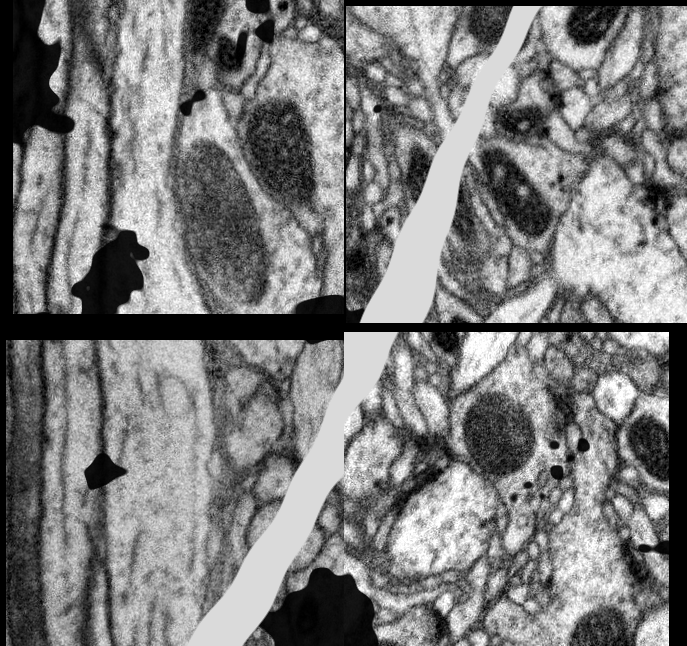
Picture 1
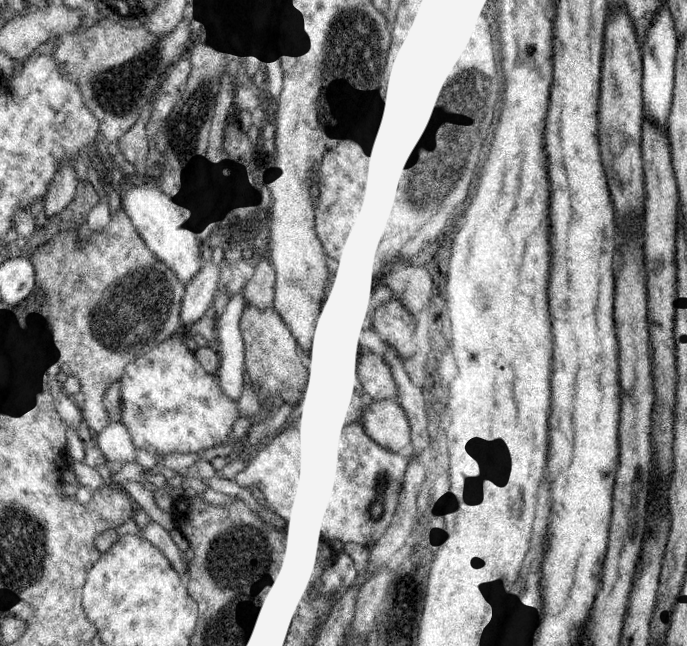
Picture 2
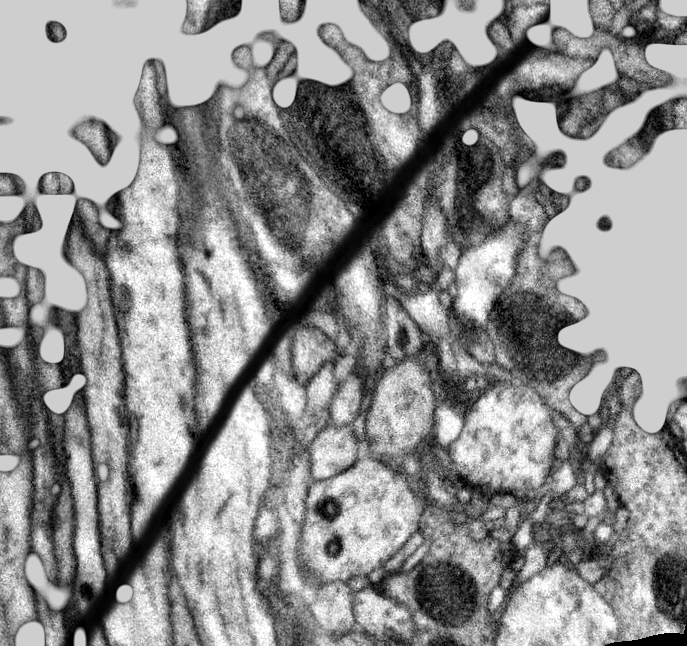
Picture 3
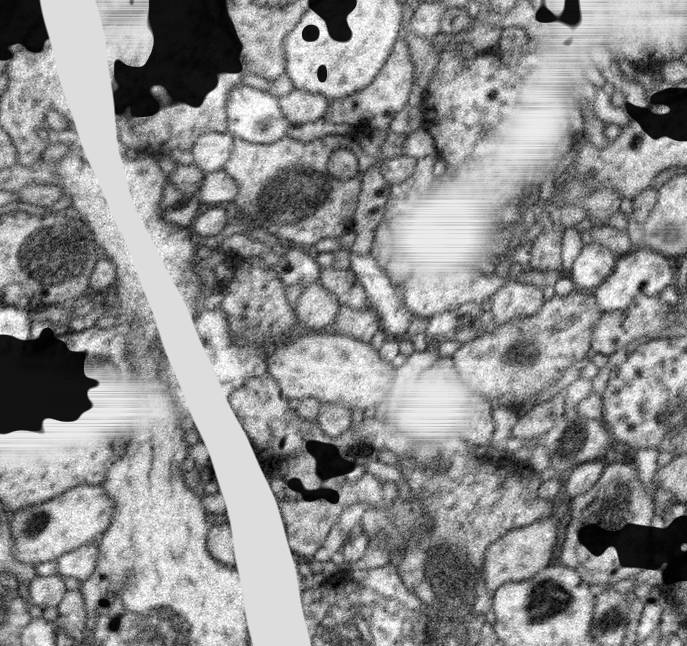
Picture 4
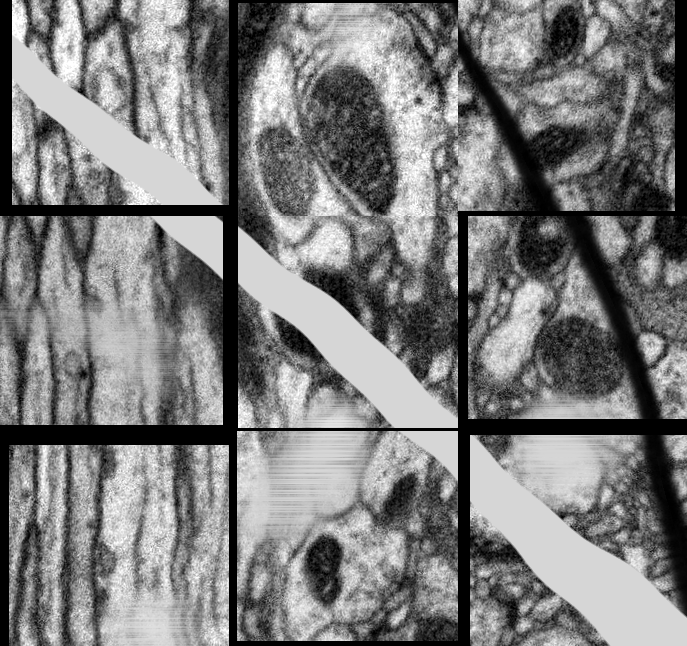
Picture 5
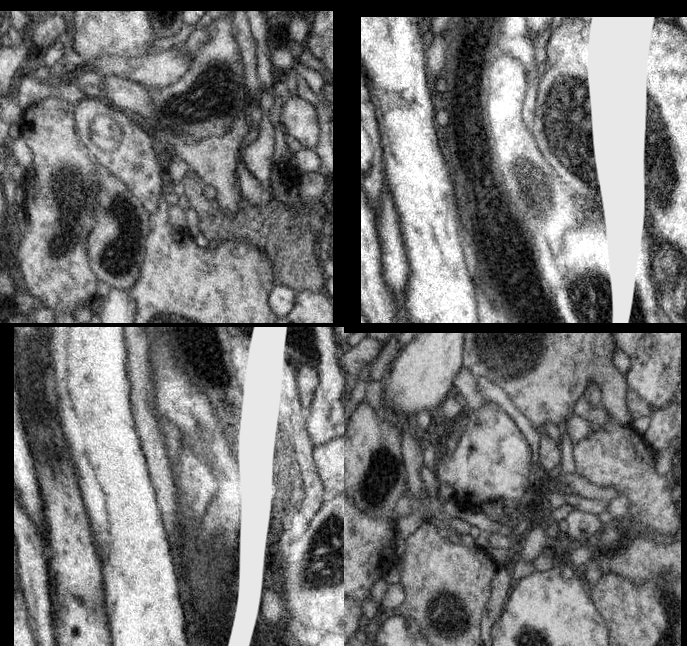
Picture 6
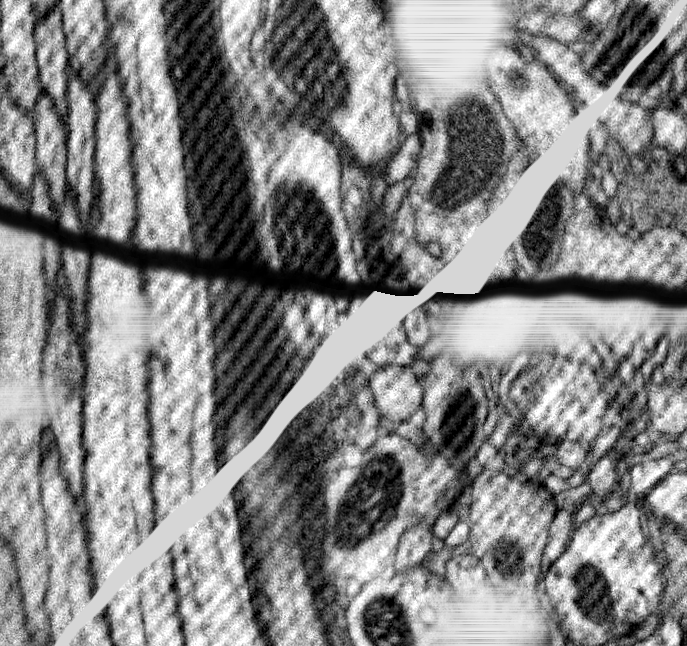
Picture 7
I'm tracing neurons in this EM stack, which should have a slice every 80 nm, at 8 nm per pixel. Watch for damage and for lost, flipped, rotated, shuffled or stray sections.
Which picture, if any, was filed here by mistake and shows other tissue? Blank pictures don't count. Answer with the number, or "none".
4

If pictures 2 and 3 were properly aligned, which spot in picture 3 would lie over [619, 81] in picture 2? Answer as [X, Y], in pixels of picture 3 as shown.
[88, 136]

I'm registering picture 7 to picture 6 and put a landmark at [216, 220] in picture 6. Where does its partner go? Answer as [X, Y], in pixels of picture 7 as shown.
[636, 205]

